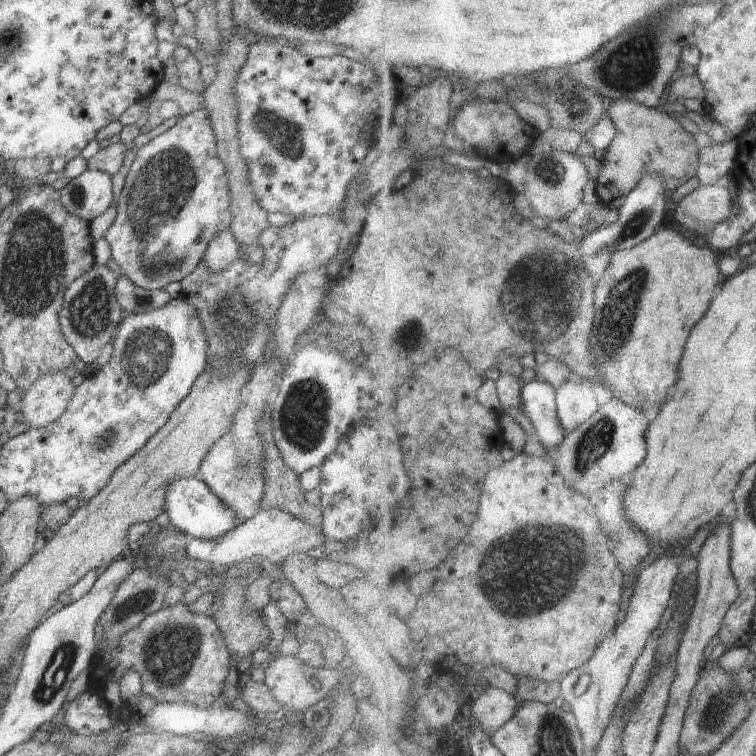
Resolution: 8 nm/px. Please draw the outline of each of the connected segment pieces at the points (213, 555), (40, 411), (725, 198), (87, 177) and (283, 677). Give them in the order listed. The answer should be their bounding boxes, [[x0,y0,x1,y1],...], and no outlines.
[[187,508,325,571],[16,372,76,428],[675,181,735,237],[60,169,114,223],[263,655,342,714]]

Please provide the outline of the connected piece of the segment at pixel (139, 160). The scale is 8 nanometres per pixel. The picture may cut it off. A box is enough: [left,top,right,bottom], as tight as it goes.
[104,108,233,290]

